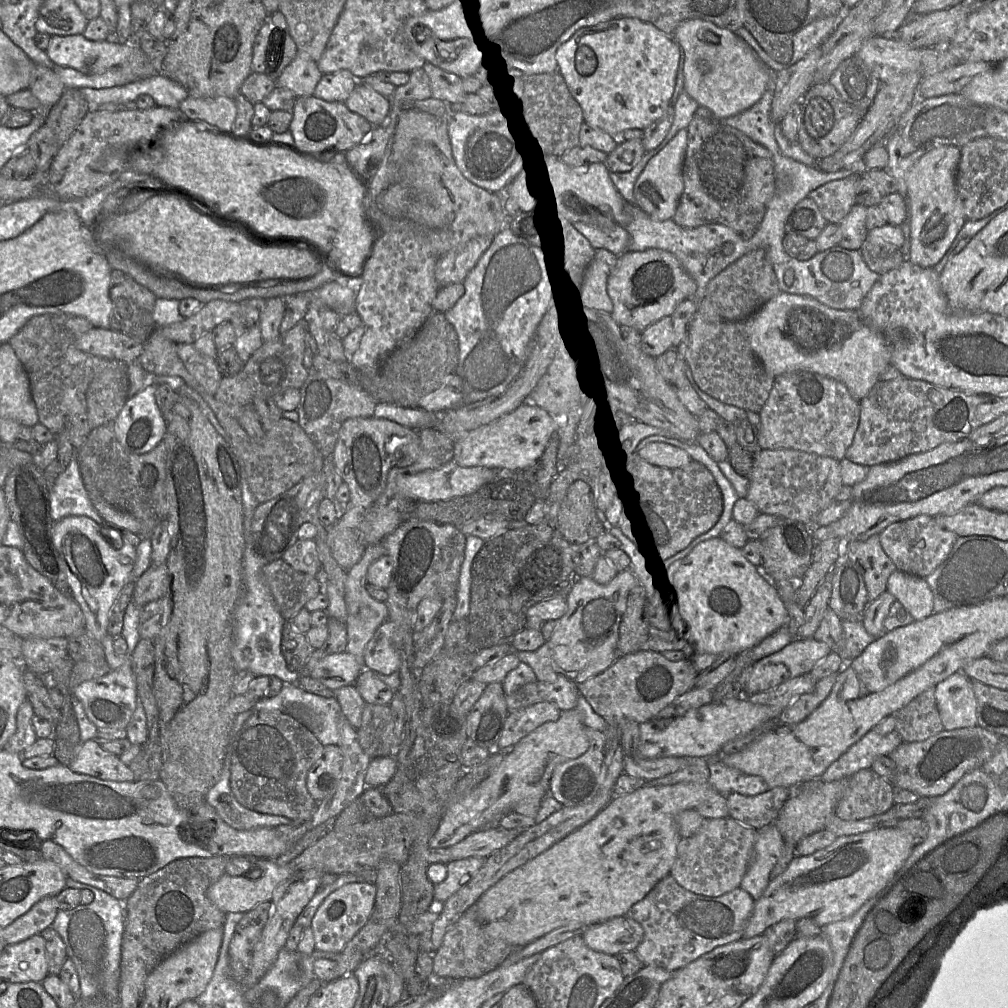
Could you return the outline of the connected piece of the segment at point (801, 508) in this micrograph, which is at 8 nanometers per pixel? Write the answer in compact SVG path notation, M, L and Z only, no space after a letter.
M759 449L748 480L746 499L753 503L759 512L799 521L808 527L813 525L818 514L831 503L844 486L838 460L795 449Z

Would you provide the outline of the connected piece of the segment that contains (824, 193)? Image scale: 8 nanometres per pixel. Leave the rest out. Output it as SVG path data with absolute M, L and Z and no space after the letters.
M853 175L827 182L809 194L828 223L840 223L856 204L859 177L860 175Z

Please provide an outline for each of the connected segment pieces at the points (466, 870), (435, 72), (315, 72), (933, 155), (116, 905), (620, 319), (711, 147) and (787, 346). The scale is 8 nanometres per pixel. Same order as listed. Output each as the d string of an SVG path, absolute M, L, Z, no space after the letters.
M468 857L447 863L445 878L434 884L435 902L438 905L444 904L479 871L484 863L484 857Z
M429 62L424 63L423 69L430 80L432 97L450 105L458 102L465 94L462 79L459 76L444 71Z
M298 51L295 58L282 70L277 85L291 90L296 97L311 96L322 77L317 62L308 54Z
M945 145L923 155L906 176L907 212L910 220L908 260L923 268L933 268L945 256L966 222L964 207L956 188L960 148Z
M69 877L66 884L67 887L95 892L92 903L59 910L52 925L65 942L68 957L76 966L81 997L97 1002L118 1003L126 901L120 901L103 890Z
M658 248L627 251L619 256L608 279L612 318L618 325L629 326L642 333L658 320L671 317L682 301L695 296L696 289L695 280L672 253Z
M699 106L687 127L688 144L683 163L684 190L674 221L685 228L722 224L733 229L742 239L751 239L758 230L775 193L775 171L771 153L743 132L716 118L706 107Z
M780 292L750 318L731 322L744 327L755 356L772 377L808 370L842 382L858 401L868 394L880 375L891 365L891 351L884 337L863 322L858 310L833 309L810 296Z

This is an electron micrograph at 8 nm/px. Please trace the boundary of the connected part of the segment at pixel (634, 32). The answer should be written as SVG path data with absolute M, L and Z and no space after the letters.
M620 16L577 30L557 49L556 60L559 73L583 110L584 121L619 138L628 129L646 129L672 105L681 64L681 47L672 36L652 23Z

